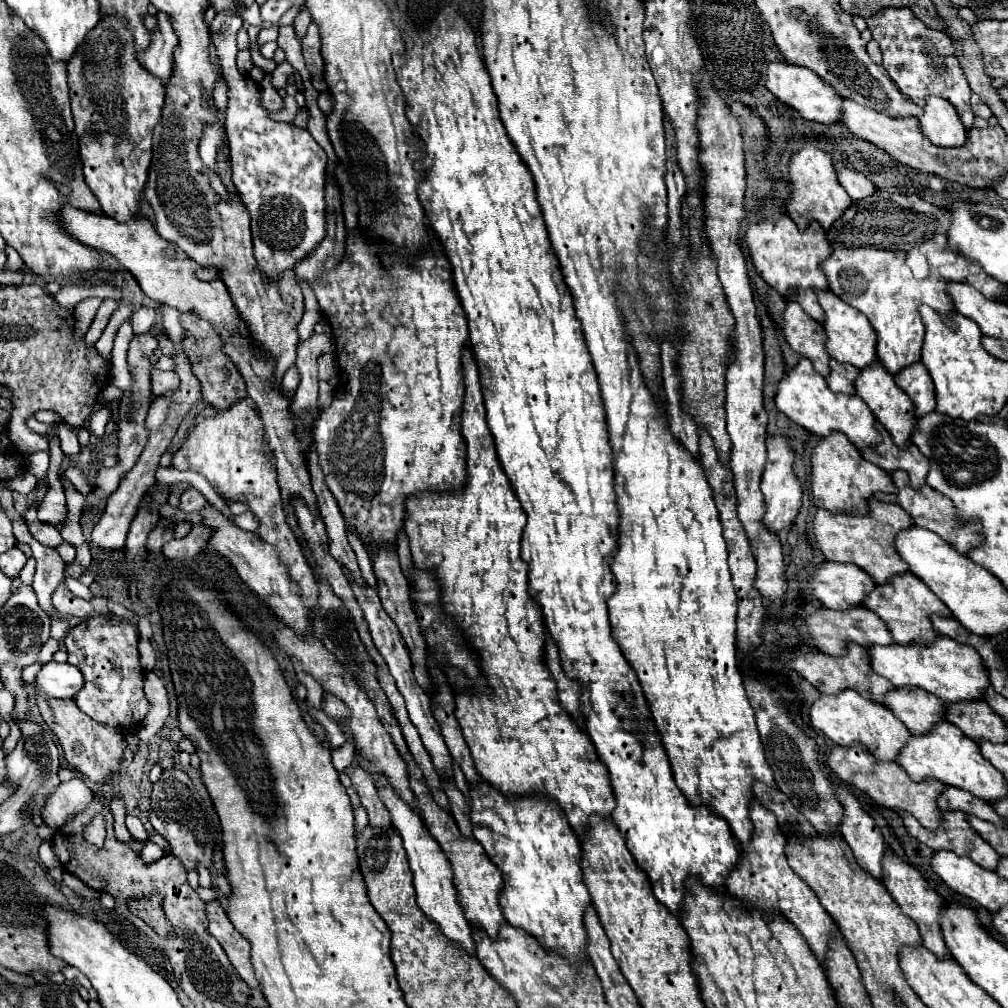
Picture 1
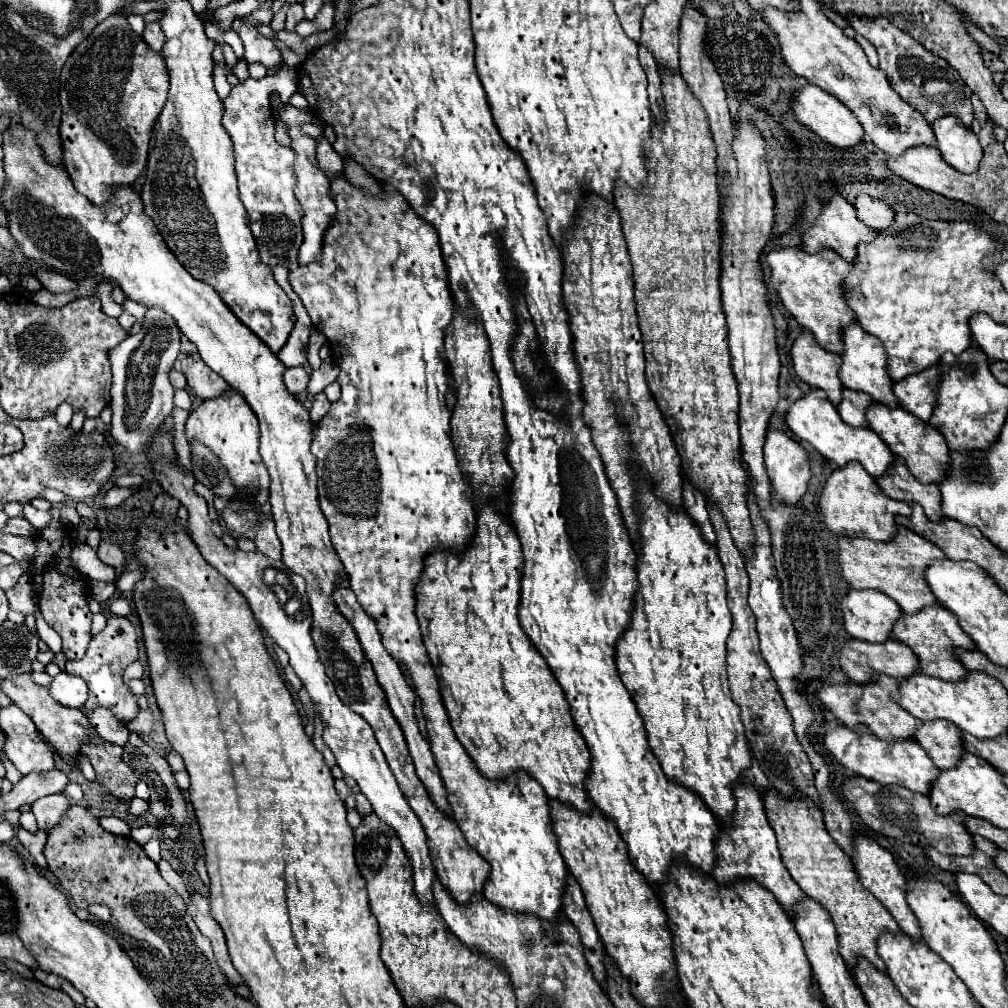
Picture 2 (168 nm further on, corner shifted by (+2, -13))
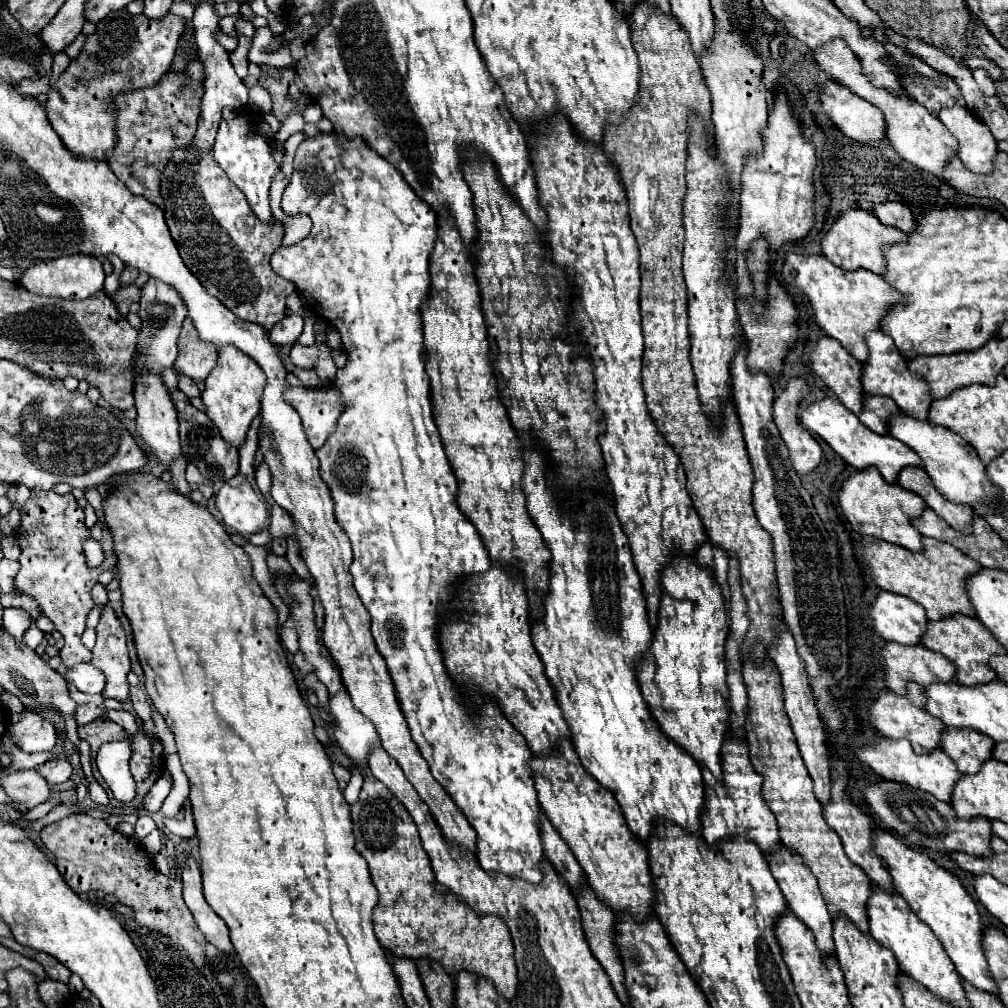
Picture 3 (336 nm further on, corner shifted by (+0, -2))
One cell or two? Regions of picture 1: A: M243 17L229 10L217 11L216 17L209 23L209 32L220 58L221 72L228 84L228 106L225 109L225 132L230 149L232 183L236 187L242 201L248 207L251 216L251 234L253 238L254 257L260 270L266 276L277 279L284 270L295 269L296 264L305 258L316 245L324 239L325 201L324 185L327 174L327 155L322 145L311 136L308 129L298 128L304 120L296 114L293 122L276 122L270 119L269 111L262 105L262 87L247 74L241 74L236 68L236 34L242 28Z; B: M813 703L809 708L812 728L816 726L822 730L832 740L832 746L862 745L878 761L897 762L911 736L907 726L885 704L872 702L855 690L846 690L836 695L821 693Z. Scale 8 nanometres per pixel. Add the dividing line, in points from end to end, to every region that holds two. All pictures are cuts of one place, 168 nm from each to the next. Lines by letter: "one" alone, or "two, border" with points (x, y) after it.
A: one
B: one

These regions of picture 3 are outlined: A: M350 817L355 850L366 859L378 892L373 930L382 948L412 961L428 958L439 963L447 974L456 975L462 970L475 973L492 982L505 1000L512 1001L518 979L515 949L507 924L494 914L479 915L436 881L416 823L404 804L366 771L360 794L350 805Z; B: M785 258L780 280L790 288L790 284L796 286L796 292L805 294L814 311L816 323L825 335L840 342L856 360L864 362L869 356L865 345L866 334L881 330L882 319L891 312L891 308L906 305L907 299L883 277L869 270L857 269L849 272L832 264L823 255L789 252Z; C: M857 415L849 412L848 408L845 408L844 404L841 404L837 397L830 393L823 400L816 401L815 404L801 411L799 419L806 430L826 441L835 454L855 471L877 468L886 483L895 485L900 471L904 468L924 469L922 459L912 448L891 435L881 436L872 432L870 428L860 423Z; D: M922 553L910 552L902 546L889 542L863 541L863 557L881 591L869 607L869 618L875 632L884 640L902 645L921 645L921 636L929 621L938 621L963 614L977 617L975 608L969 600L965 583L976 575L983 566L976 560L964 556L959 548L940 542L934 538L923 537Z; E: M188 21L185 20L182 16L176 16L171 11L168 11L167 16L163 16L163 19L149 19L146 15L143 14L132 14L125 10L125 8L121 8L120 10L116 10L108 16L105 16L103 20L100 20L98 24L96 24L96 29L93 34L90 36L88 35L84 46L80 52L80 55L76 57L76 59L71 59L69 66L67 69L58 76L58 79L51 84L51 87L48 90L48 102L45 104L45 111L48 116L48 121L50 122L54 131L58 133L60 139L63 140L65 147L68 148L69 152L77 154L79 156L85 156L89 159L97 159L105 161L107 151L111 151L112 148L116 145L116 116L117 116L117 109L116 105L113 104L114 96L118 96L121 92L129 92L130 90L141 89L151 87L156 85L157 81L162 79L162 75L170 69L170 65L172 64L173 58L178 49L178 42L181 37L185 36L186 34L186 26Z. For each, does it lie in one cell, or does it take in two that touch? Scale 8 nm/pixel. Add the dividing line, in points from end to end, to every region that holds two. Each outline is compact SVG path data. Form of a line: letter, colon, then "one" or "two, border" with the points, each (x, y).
A: one
B: one
C: one
D: two, border (881, 591), (892, 591), (913, 599), (924, 608), (925, 616), (929, 620)
E: one

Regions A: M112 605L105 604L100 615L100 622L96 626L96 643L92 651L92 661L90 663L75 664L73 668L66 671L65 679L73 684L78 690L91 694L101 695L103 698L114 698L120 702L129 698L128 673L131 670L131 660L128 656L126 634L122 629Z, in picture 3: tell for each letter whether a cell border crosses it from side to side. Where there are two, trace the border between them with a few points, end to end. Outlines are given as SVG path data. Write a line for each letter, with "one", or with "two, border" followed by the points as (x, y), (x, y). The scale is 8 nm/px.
A: two, border (88, 663), (91, 663), (105, 676), (105, 684), (101, 695)

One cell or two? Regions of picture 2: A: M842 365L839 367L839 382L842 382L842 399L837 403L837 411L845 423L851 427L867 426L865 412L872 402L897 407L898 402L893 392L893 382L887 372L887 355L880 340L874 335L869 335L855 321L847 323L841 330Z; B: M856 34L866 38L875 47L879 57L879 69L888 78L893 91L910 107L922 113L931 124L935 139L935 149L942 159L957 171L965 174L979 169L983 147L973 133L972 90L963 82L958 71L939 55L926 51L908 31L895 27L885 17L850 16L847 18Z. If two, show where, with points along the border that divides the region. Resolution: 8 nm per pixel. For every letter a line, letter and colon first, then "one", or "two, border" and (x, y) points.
A: two, border (843, 387), (862, 390), (873, 401)
B: two, border (930, 123), (939, 116), (952, 115), (970, 128)

